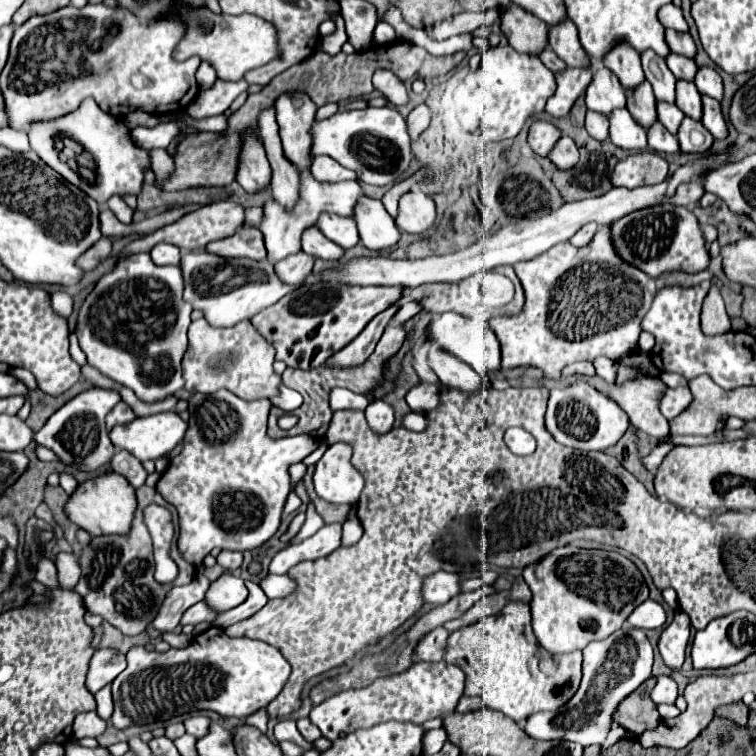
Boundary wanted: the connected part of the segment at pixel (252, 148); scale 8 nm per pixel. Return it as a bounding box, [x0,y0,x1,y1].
[237,140,271,194]

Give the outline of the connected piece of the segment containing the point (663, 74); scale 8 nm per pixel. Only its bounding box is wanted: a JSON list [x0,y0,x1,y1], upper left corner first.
[641,52,677,104]

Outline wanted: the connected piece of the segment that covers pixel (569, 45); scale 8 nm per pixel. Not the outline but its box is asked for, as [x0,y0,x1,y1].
[549,20,591,68]

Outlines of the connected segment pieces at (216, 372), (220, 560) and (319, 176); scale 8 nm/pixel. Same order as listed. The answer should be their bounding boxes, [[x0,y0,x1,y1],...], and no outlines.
[[183,320,281,400],[217,550,243,572],[311,156,357,182]]

